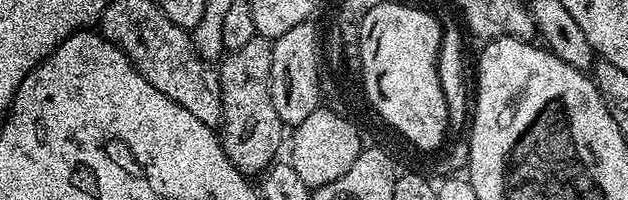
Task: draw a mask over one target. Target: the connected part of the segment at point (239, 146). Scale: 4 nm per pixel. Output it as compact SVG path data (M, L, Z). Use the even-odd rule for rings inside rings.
M253 36L240 50L228 53L220 61L222 110L219 123L221 149L243 173L264 173L278 159L283 125L275 114L275 102L269 93L269 71L273 45L263 36ZM226 59L226 60L225 60ZM225 60L225 61L224 61Z

